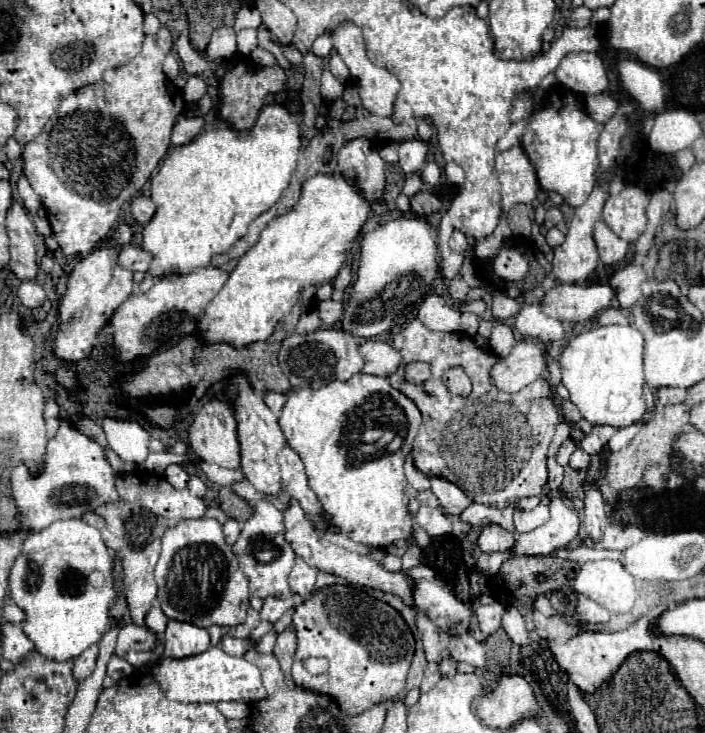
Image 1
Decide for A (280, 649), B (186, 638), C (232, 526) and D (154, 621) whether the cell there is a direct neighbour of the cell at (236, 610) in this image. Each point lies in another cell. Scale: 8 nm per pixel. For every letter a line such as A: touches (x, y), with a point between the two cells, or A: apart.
A: apart
B: touches (188, 623)
C: touches (223, 537)
D: touches (162, 611)

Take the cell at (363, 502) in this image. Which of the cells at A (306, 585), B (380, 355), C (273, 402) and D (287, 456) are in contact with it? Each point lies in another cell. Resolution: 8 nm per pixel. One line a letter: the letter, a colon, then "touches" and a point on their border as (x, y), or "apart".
A: apart
B: touches (374, 375)
C: touches (283, 405)
D: touches (311, 487)

